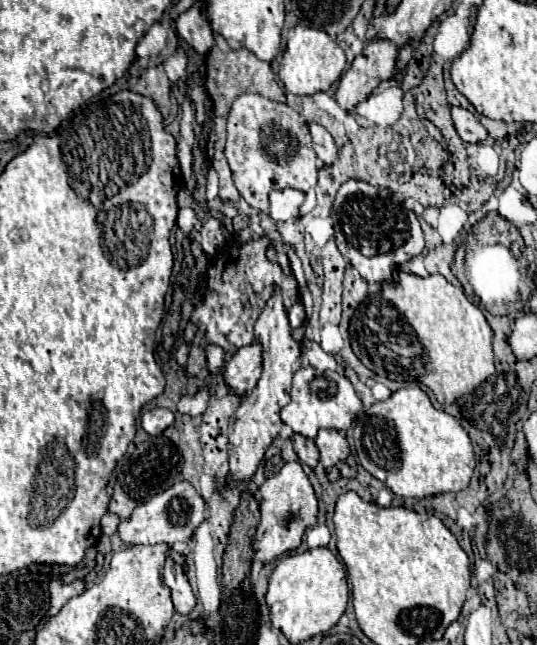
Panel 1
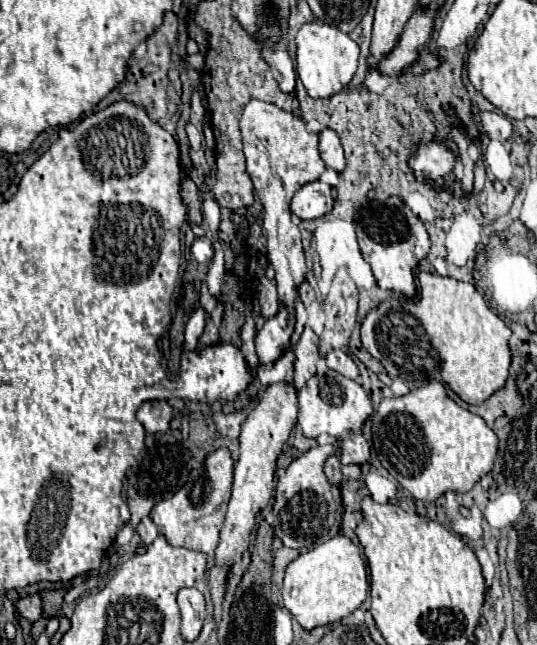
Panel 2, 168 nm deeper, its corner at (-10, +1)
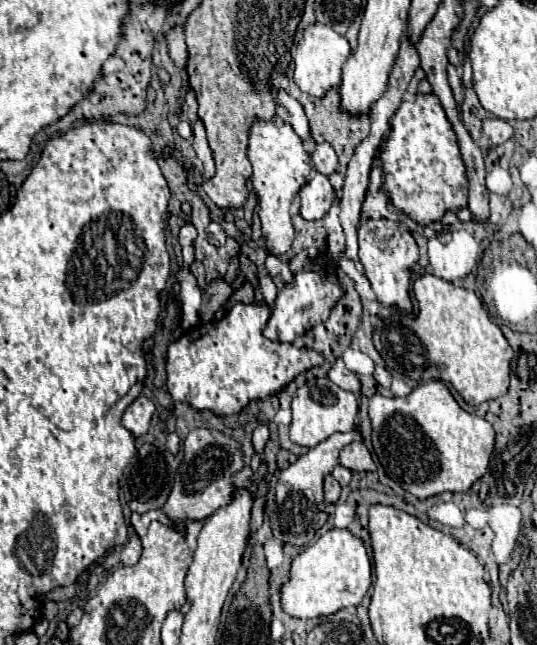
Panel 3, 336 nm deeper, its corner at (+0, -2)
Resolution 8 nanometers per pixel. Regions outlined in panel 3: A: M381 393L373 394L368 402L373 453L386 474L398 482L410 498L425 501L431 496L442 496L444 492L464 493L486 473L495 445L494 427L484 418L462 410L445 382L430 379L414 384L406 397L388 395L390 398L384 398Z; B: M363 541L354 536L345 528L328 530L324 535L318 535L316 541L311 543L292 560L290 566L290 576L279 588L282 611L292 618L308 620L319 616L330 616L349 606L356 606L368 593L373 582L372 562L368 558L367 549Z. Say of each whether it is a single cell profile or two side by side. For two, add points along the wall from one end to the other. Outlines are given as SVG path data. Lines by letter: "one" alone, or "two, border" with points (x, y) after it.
A: one
B: one

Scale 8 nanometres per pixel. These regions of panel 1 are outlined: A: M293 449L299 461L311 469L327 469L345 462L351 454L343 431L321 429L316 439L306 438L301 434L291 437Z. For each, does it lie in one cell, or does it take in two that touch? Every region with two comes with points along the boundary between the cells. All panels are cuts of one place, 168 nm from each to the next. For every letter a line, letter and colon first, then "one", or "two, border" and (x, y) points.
A: two, border (313, 439), (312, 441), (318, 453), (319, 467)

